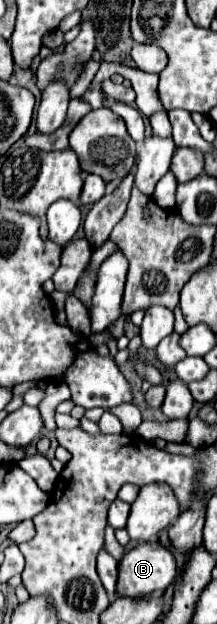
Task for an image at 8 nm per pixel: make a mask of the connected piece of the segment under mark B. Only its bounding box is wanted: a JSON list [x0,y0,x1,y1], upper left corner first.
[117,541,177,597]

